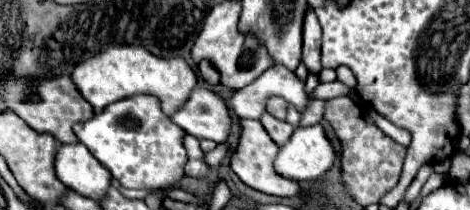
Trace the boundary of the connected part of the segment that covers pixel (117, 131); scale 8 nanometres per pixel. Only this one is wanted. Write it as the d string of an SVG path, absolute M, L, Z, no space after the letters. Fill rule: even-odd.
M153 95L117 101L103 113L97 113L95 119L77 123L73 131L127 189L149 189L161 193L173 189L185 177L187 149L183 137L187 133L161 111L161 101Z

